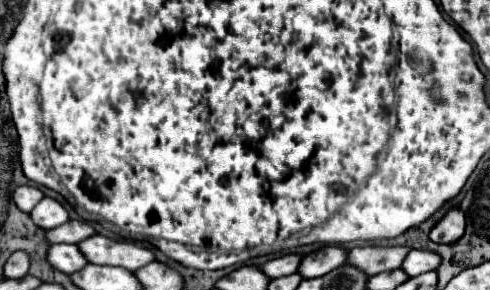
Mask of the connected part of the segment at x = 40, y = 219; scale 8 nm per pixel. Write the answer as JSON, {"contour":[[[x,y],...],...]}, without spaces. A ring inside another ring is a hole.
{"contour":[[[42,198],[34,210],[30,212],[30,218],[32,222],[38,226],[38,228],[44,228],[44,230],[50,230],[50,228],[56,228],[60,224],[66,224],[68,222],[68,212],[66,208],[56,202],[54,198]]]}

